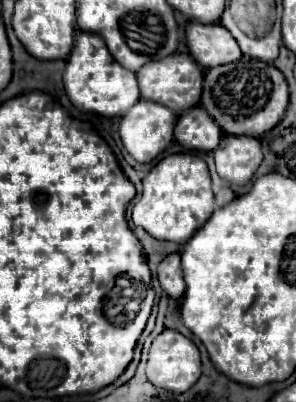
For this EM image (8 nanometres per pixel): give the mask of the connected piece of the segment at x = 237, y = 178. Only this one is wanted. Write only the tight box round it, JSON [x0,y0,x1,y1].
[215,136,263,186]

